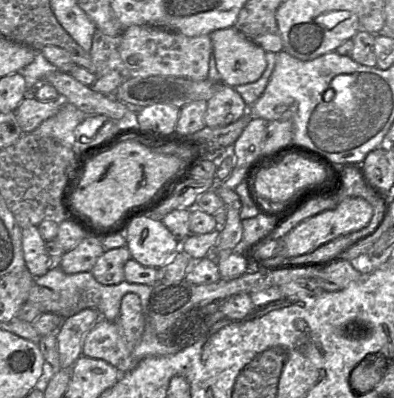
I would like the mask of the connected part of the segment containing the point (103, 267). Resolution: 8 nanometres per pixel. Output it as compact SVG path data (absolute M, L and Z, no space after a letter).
M119 247L105 251L91 269L94 278L103 285L117 285L124 278L124 265L131 259L127 247Z

